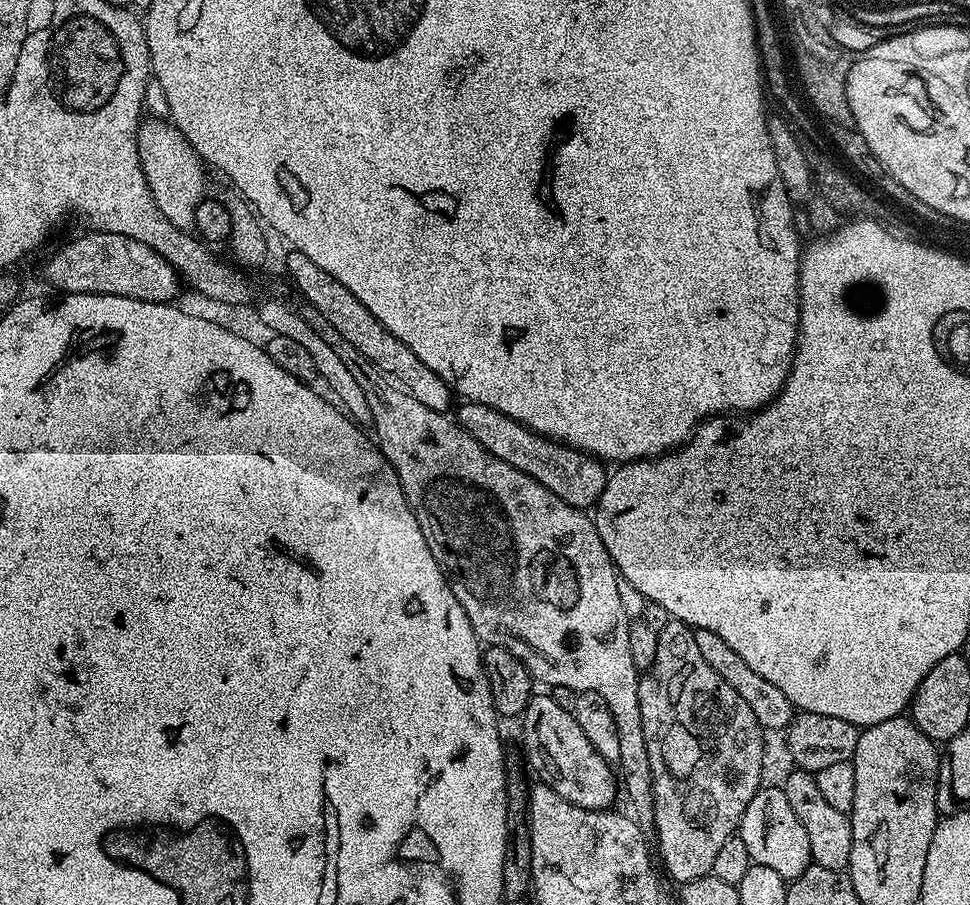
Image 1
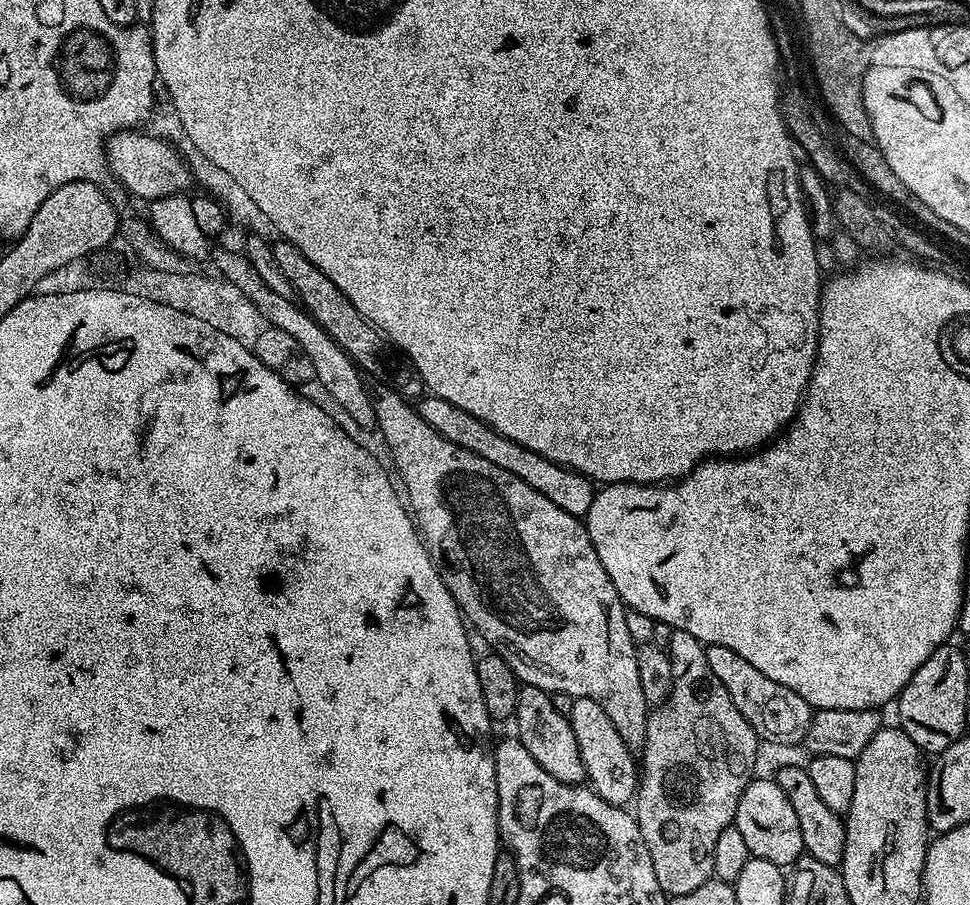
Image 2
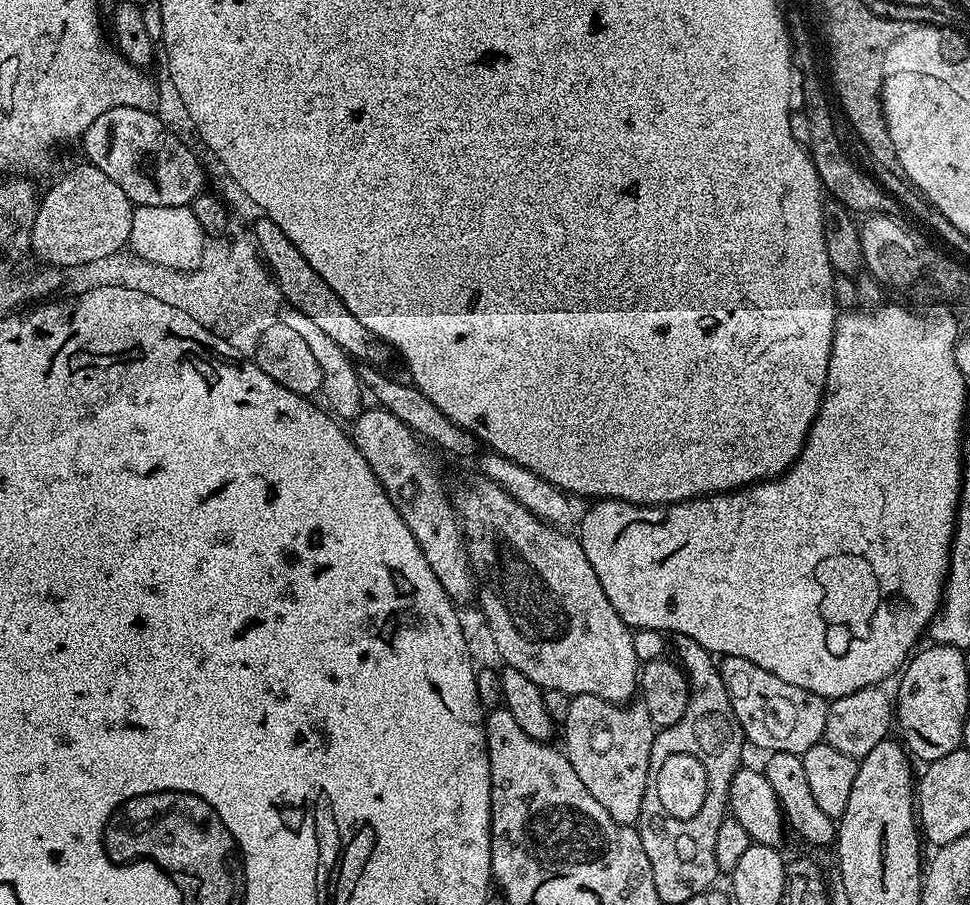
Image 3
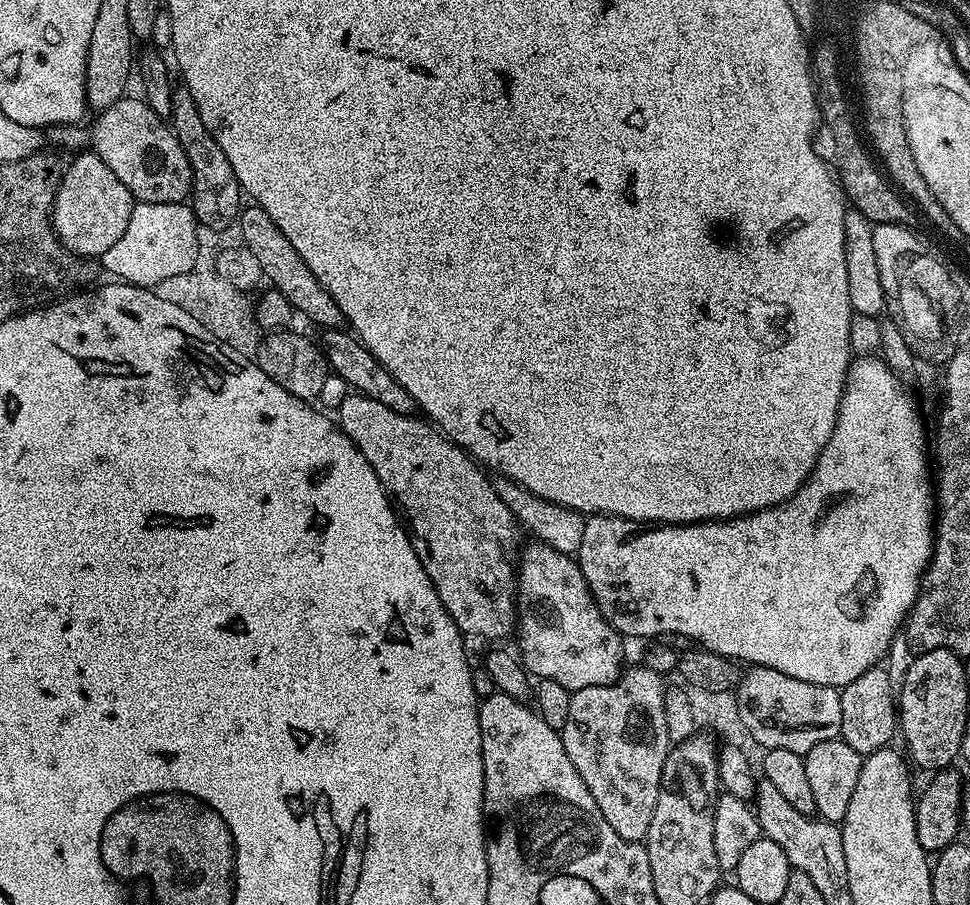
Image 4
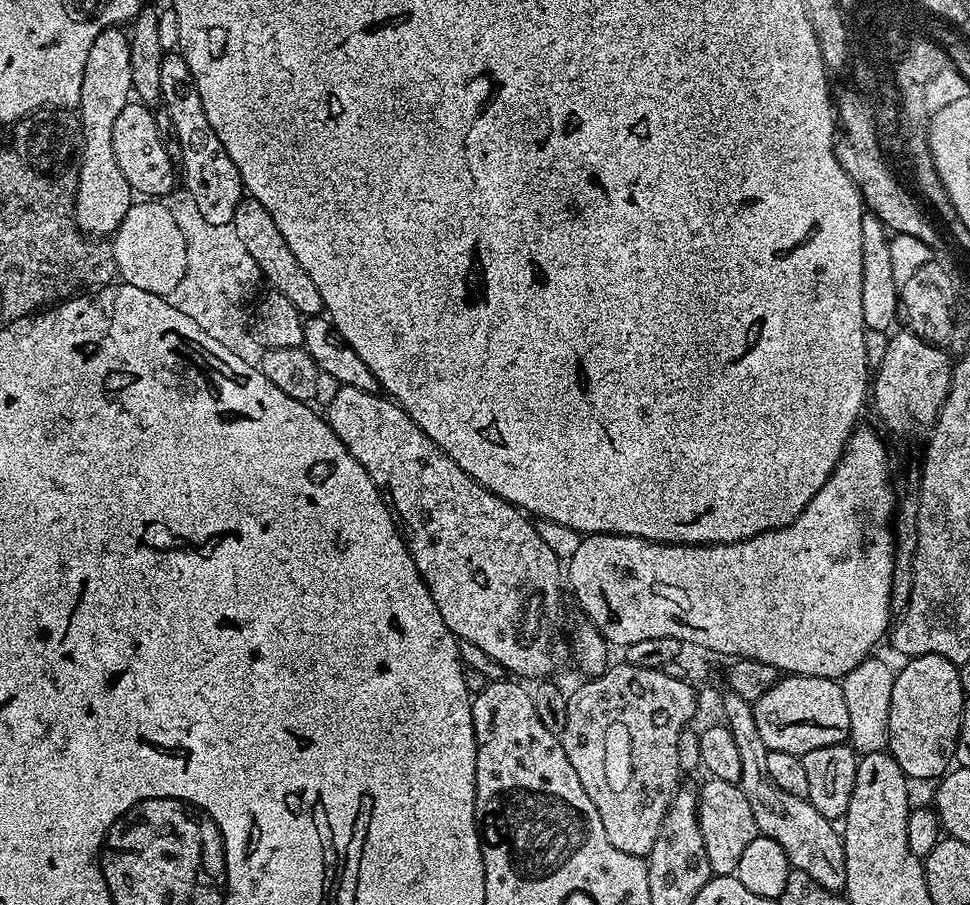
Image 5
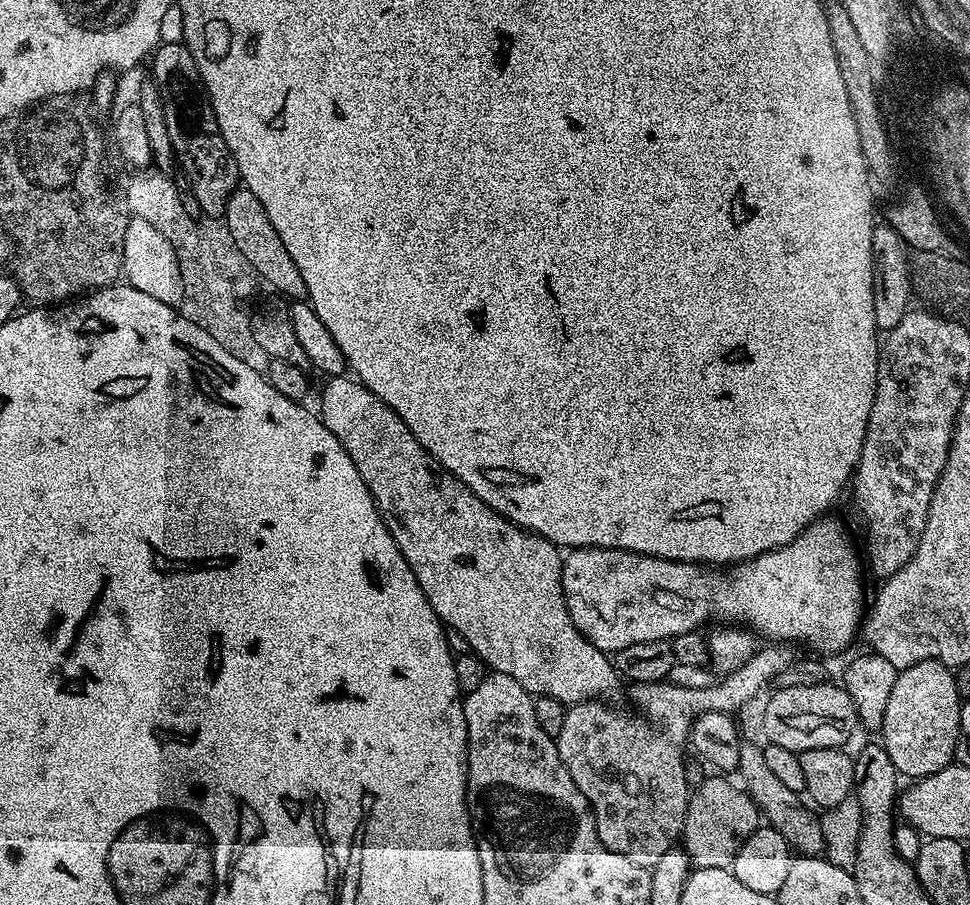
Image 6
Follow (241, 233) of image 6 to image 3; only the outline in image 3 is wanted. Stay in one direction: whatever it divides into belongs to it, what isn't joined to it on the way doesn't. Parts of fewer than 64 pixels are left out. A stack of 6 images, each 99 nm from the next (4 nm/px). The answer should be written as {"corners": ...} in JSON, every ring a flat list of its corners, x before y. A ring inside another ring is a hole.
{"corners":[[261,215,259,219,252,228,253,234,251,233,254,245,260,259,280,288,280,295,286,301,287,307,297,308,302,314,306,314,331,340,338,342,338,346,353,361,364,366,380,366,384,360,384,352,386,353,384,341,378,339,370,330,366,330,366,326,362,326,362,322,358,322,358,318,354,318,354,314,346,310,342,298,338,298,338,294,334,294,334,290,326,286,318,270,314,270,314,266,310,266,306,258,302,258,298,246,294,246,294,242,290,242,290,238,282,234,282,230,269,216]]}

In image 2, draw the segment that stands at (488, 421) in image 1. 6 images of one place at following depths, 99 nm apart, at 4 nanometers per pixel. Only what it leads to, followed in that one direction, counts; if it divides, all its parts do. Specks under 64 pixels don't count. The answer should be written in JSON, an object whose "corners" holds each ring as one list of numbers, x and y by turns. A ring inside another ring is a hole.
{"corners":[[431,394,421,395,418,400,418,411,426,422,426,426,438,430,438,434,442,434,442,438,462,446,462,450,470,450,470,454,478,454,478,458,486,458,486,462,494,462,494,466,498,466,502,470,510,470,510,474,522,478,522,482,526,482,526,486,534,486,534,490,538,490,538,494,546,494,546,498,550,498,550,502,554,502,554,506,566,510,566,514,574,514,581,518,587,517,590,502,594,502,597,489,594,487,593,481,583,476,581,472,563,468,561,464,555,464,542,458,542,454,538,454,534,450,526,450,526,446,518,446,518,442,498,434,498,430,494,430,486,422,474,418,474,414,466,414,466,410,446,402,446,398,438,398]]}

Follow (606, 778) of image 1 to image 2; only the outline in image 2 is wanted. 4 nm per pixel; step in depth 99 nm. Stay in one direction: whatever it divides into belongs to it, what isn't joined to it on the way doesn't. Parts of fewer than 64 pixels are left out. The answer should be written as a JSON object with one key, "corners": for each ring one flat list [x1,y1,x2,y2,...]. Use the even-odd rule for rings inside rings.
{"corners":[[529,684,521,687,514,714,514,725,518,728,516,738,548,774,567,784,583,783,586,778,585,768,582,766,581,755,578,754,573,728,566,716,554,710,549,698,550,694,542,691,540,687]]}

